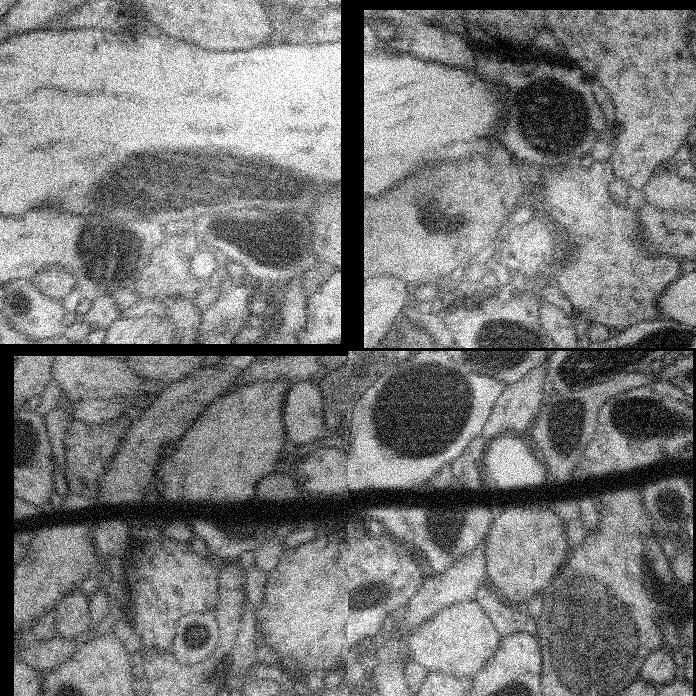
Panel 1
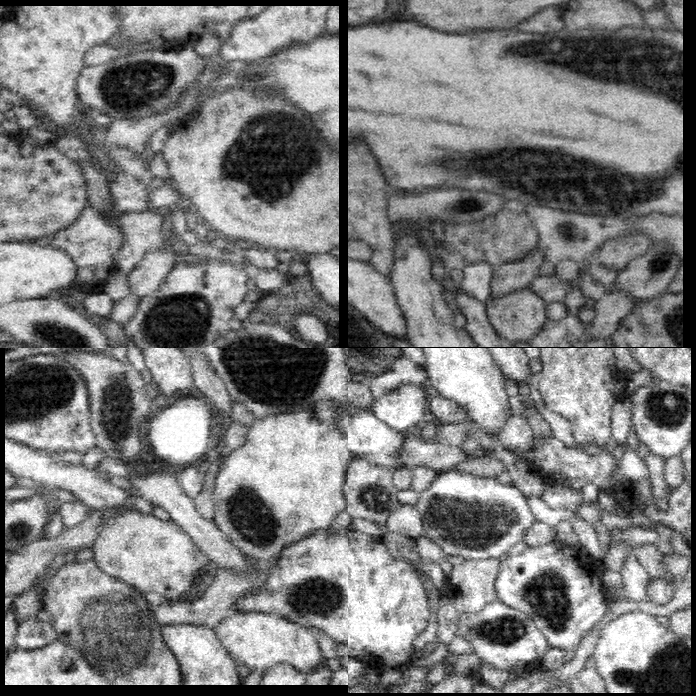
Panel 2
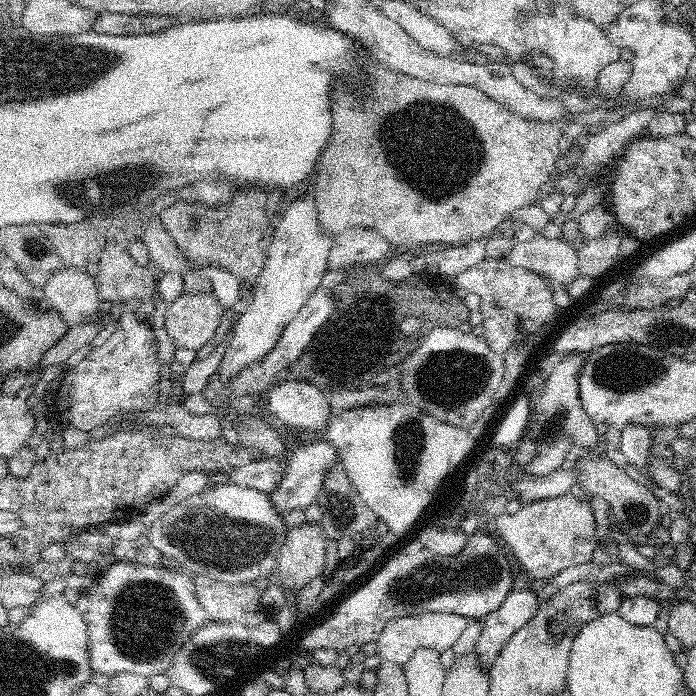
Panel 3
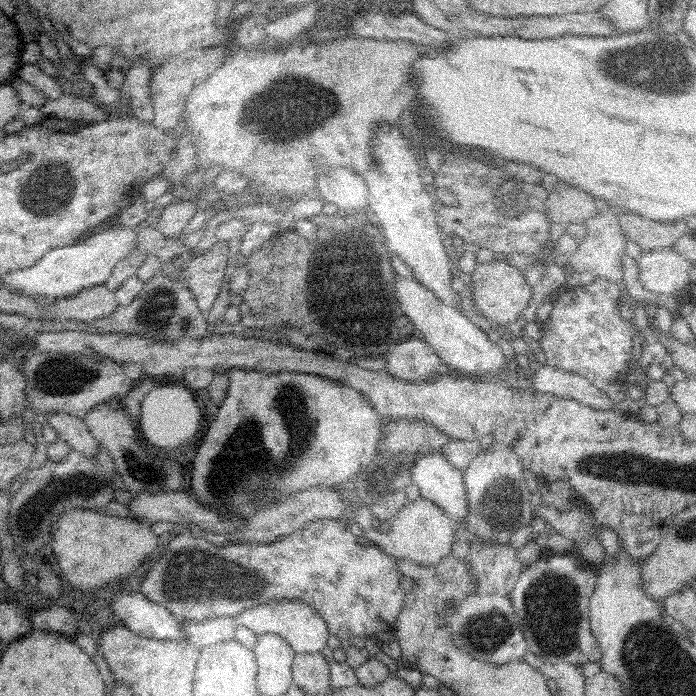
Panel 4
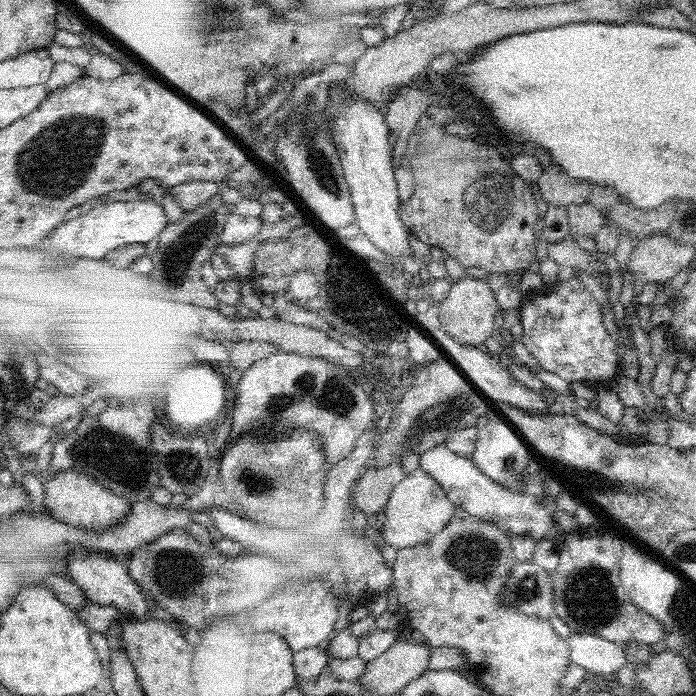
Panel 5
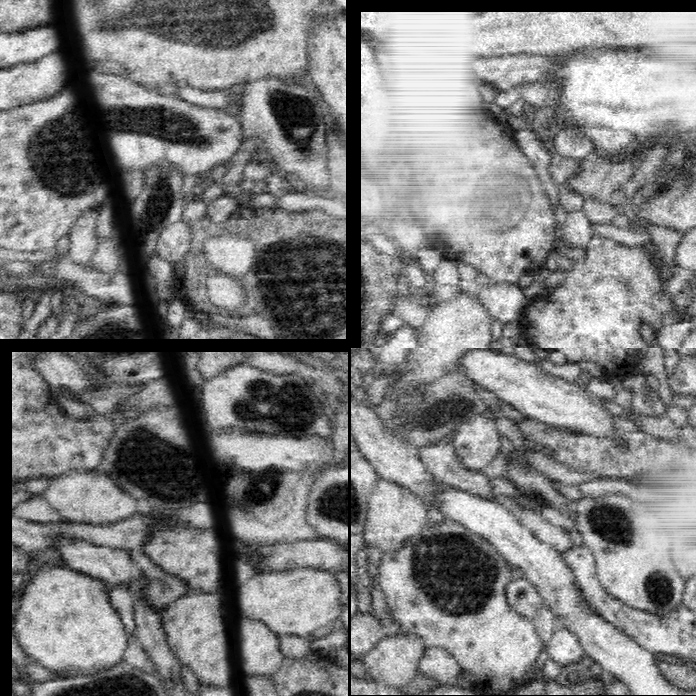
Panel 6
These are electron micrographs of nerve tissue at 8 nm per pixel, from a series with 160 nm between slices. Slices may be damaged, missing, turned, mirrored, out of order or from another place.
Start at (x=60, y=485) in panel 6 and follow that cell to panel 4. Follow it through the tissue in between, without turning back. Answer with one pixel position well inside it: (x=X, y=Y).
(x=92, y=552)

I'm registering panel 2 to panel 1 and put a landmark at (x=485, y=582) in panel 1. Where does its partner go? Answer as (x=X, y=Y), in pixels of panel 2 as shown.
(x=227, y=595)

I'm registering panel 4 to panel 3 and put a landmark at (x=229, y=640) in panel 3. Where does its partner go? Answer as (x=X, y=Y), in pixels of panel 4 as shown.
(x=484, y=619)

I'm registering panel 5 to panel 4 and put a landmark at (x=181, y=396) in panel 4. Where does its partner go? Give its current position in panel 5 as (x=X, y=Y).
(x=205, y=384)

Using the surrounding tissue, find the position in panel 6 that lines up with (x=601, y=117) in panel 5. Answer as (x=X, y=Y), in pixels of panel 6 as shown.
(x=614, y=128)

